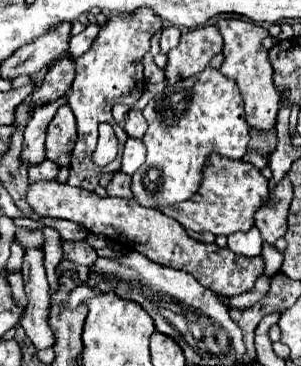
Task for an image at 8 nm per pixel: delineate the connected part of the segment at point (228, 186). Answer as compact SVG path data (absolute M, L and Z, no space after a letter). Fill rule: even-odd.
M213 153L209 165L205 165L205 173L197 193L181 205L165 205L165 207L161 205L157 209L173 217L185 229L193 229L199 233L203 231L211 231L213 235L231 235L235 231L245 233L247 229L253 227L253 215L263 205L267 193L269 193L269 181L251 163L233 161Z

